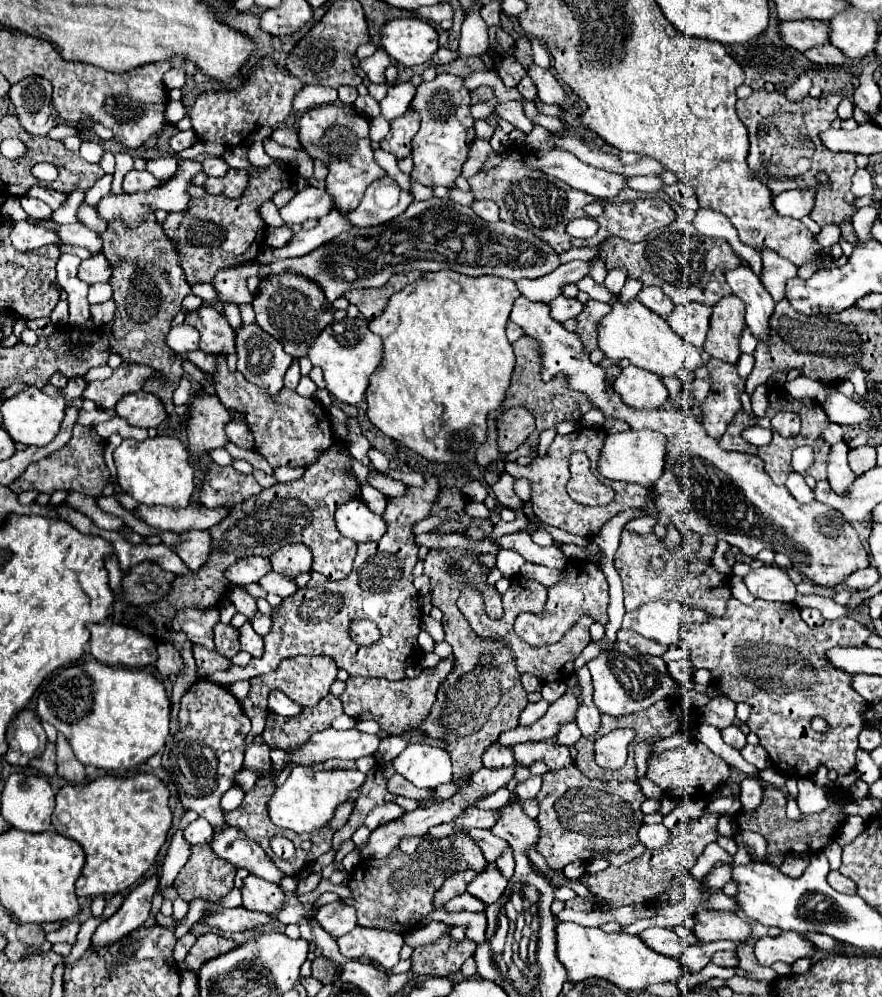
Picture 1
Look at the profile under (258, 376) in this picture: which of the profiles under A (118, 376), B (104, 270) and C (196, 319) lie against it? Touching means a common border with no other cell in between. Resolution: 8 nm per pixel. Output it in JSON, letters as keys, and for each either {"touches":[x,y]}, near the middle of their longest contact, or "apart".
{"A":"apart","B":"apart","C":{"touches":[234,341]}}

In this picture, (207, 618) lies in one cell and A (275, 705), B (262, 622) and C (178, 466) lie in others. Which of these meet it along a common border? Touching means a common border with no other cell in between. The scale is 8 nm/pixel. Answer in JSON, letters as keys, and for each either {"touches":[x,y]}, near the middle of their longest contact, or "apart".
{"A":"apart","B":"apart","C":"apart"}

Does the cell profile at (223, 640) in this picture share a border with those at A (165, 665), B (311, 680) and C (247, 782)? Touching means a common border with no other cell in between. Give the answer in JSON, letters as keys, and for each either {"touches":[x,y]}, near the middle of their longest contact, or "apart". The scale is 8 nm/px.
{"A":"apart","B":"apart","C":"apart"}

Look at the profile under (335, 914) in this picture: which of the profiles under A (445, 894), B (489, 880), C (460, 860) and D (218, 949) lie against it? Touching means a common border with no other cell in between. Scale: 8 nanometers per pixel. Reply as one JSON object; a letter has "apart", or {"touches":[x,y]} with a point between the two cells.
{"A":"apart","B":"apart","C":{"touches":[354,911]},"D":"apart"}

